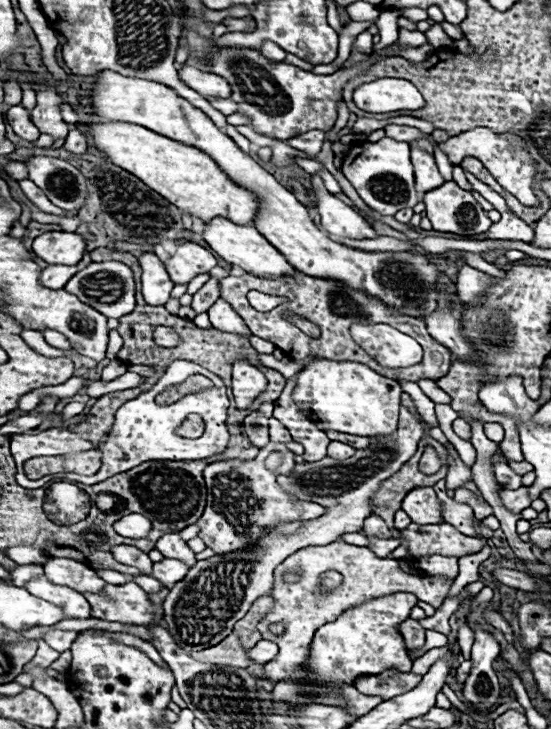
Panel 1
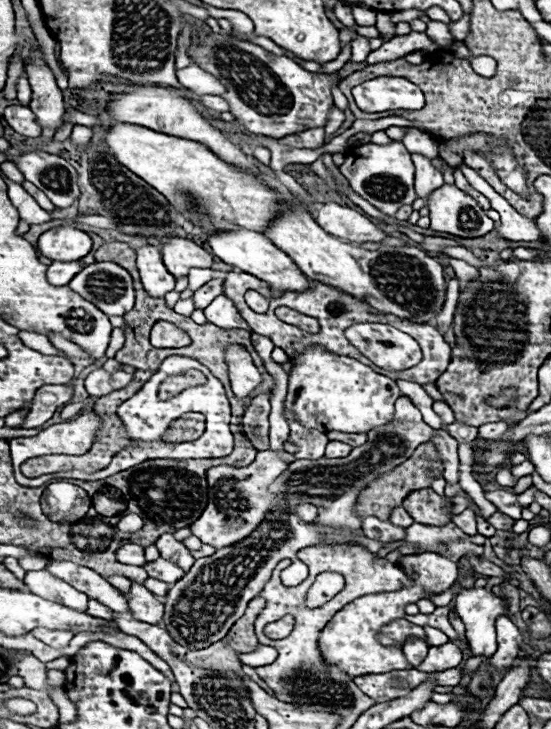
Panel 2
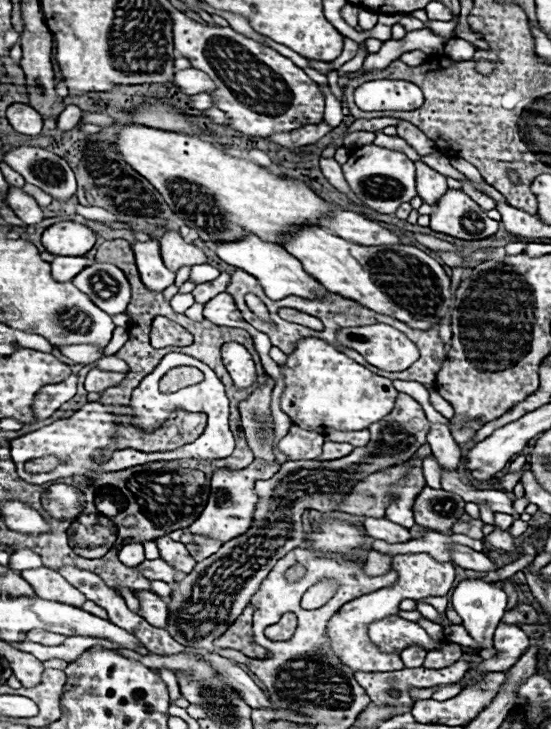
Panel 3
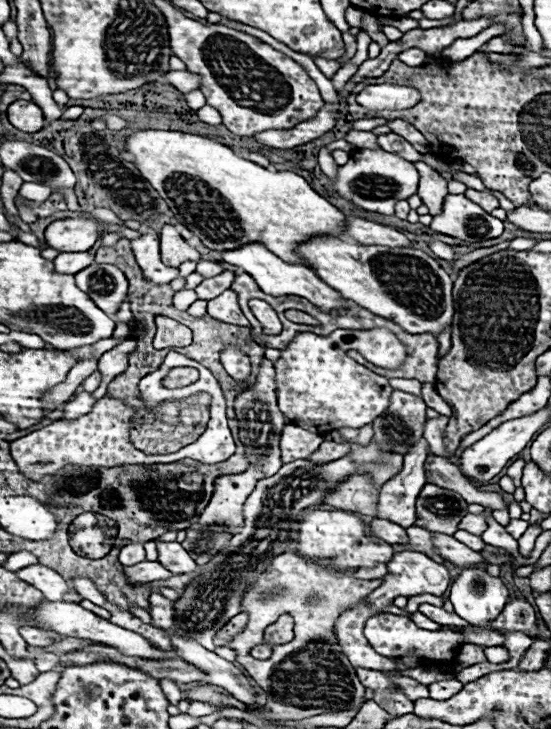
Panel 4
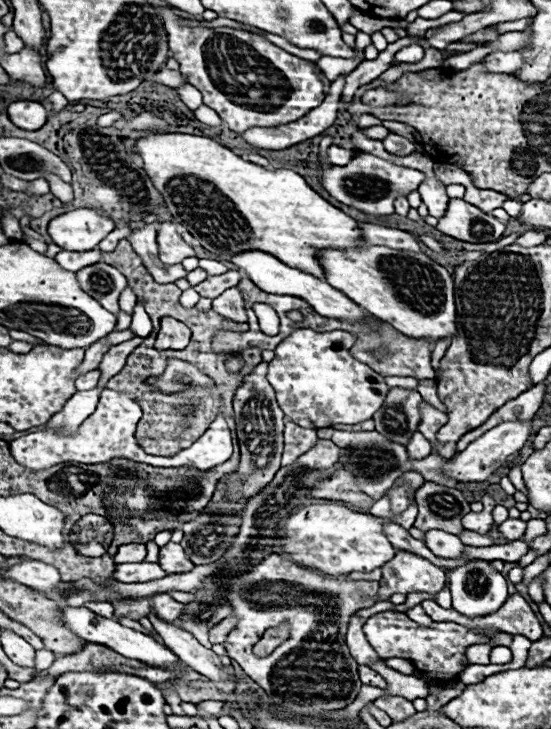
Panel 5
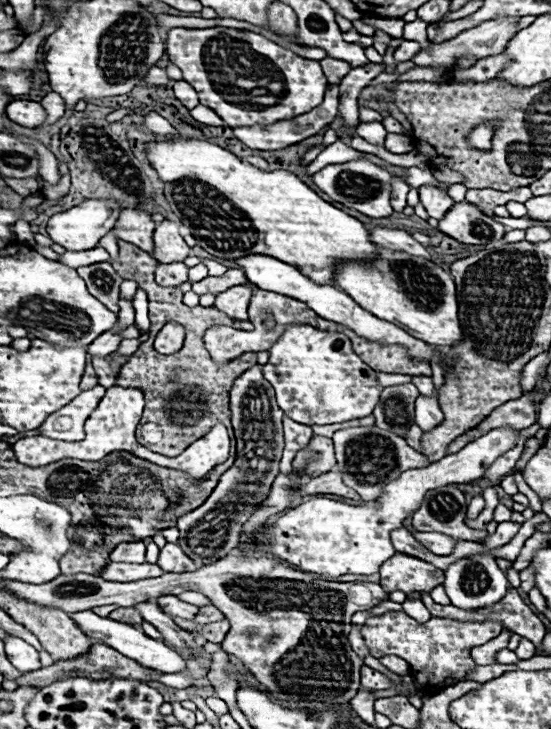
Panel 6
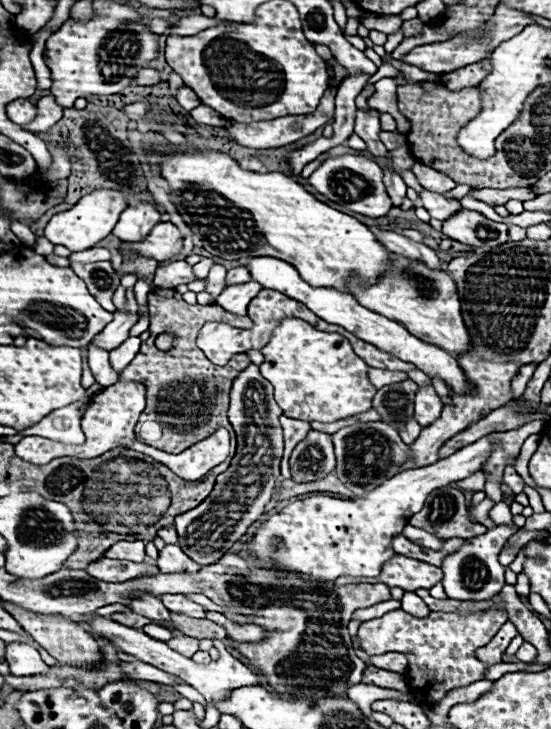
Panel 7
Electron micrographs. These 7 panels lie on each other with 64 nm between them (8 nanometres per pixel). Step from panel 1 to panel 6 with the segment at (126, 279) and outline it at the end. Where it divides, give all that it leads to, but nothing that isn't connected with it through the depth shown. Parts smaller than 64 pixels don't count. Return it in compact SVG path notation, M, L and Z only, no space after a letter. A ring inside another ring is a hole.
M100 262L100 264L90 264L84 268L76 268L80 278L84 278L88 292L96 296L108 310L118 312L118 292L120 292L120 282L122 278L118 272L112 268L110 262Z

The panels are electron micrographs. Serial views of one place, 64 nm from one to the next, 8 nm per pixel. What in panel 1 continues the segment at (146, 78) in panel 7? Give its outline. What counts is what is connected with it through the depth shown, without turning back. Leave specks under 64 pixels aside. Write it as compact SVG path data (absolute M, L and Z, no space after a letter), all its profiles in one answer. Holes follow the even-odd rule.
M184 66L178 70L178 76L184 84L188 84L192 90L196 90L202 96L218 96L218 98L230 98L230 86L224 78L202 72L196 66Z

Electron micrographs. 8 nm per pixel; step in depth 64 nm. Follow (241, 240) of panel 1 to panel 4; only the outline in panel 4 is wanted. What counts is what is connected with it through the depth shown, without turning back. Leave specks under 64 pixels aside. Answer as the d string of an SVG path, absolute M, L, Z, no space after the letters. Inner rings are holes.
M248 244L238 250L222 252L222 258L228 264L244 268L244 272L250 274L256 280L256 284L270 296L288 296L288 294L302 296L308 302L312 302L316 308L320 308L322 312L338 312L340 308L348 306L348 300L342 298L336 290L332 290L328 284L324 284L324 280L320 280L310 268L306 268L302 264L288 264L288 262L280 260L276 254L268 252L268 248L264 248L260 244Z

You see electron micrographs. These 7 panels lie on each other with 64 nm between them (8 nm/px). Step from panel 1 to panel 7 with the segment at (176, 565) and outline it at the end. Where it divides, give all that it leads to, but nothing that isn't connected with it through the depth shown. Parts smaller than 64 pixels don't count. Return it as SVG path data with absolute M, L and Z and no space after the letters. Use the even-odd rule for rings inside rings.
M98 558L84 568L90 576L96 576L104 582L126 582L132 578L142 576L142 572L158 572L156 566L150 564L132 564L128 560L112 560L112 558Z

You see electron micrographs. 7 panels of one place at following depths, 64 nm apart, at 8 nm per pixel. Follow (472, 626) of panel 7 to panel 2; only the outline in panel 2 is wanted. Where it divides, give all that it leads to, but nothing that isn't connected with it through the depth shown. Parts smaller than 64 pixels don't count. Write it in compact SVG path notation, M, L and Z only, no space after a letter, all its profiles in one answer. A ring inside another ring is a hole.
M404 618L400 620L392 620L388 624L384 624L380 630L378 630L378 640L384 644L384 646L402 646L404 642L408 642L410 638L422 638L426 642L426 632L422 626L416 626Z

